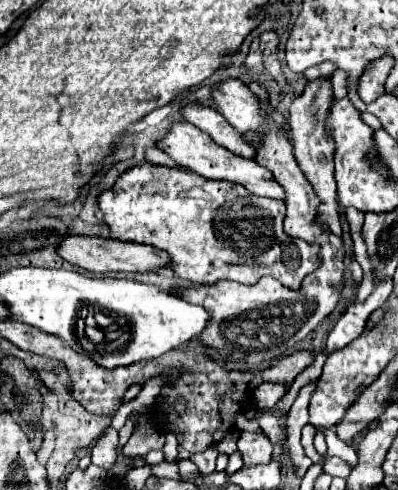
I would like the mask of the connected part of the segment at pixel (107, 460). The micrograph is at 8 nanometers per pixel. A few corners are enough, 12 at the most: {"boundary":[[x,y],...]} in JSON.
{"boundary":[[118,432],[98,438],[92,464],[108,471],[117,459]]}

